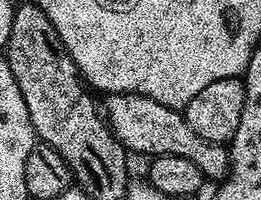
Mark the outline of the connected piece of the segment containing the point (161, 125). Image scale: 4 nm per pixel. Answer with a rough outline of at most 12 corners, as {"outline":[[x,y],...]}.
{"outline":[[136,93],[107,95],[104,115],[127,153],[176,154],[207,181],[229,151],[179,109]]}

